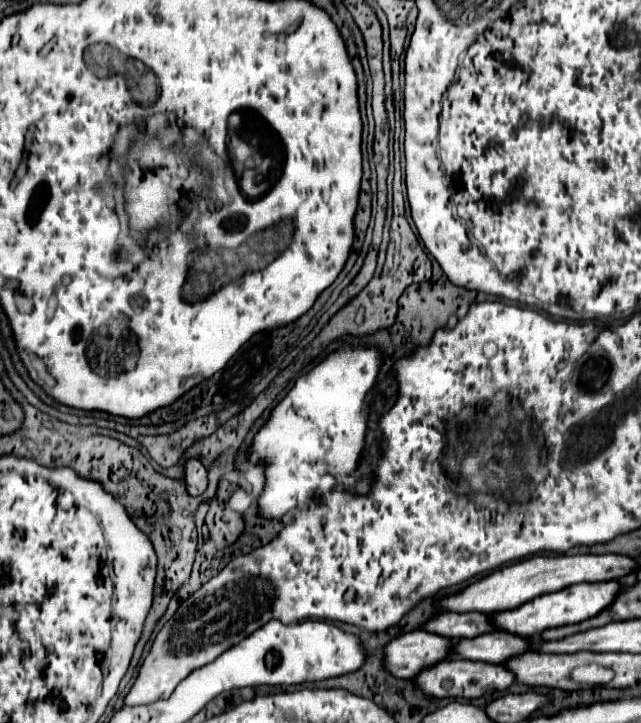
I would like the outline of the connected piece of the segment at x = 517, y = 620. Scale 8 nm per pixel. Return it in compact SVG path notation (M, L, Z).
M618 580L596 582L596 584L574 584L564 590L538 596L516 610L494 614L492 622L496 622L496 628L500 628L500 630L506 630L506 632L512 632L512 634L518 634L524 638L532 638L548 628L556 628L556 626L564 626L564 624L578 624L582 620L598 616L602 610L606 610L616 600L616 596L622 590L624 590L624 586Z

